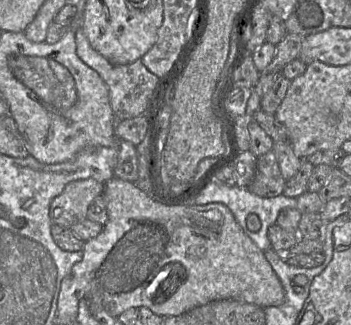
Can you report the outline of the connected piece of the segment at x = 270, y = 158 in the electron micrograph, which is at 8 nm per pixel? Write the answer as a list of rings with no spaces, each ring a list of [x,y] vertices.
[[[273,150],[257,157],[254,179],[247,187],[250,192],[263,198],[272,198],[283,194],[285,184]]]

